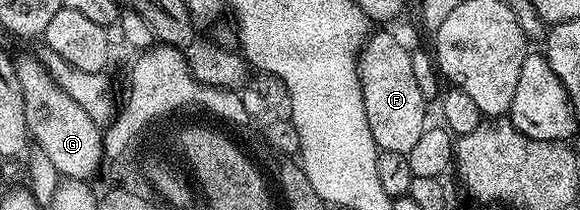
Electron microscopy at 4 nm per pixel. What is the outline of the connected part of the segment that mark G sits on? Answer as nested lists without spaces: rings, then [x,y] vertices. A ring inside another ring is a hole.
[[[36,58],[20,61],[16,66],[22,83],[26,123],[29,136],[38,143],[39,152],[47,155],[59,176],[67,180],[89,180],[103,158],[103,134],[90,115],[52,81],[48,70]]]

